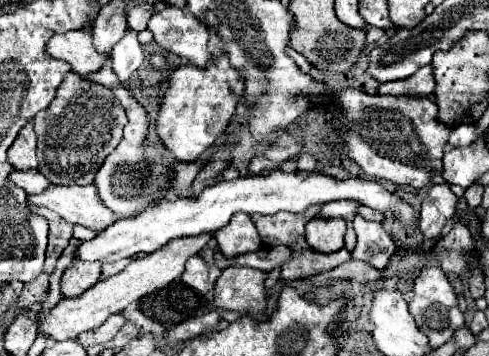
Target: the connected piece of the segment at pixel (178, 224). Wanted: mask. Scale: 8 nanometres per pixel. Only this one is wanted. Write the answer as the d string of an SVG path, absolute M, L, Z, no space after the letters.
M272 171L270 175L260 175L260 177L250 177L250 179L236 179L236 181L220 181L212 187L206 187L198 199L194 197L180 197L178 201L160 201L158 205L146 209L140 215L120 219L106 227L102 233L98 233L90 241L82 241L74 253L76 259L82 261L118 261L124 257L136 257L140 253L152 253L160 247L164 247L168 241L186 237L186 235L198 235L198 233L212 233L214 229L222 229L228 225L230 217L236 211L246 211L246 213L262 213L262 215L272 215L278 211L292 211L292 213L302 213L306 207L316 205L316 203L330 203L336 199L354 199L362 205L368 205L380 213L390 213L390 211L400 211L400 221L404 227L412 229L416 227L416 213L414 209L398 199L396 195L388 193L380 183L368 181L362 177L356 179L346 179L338 181L334 177L322 175L318 171Z

